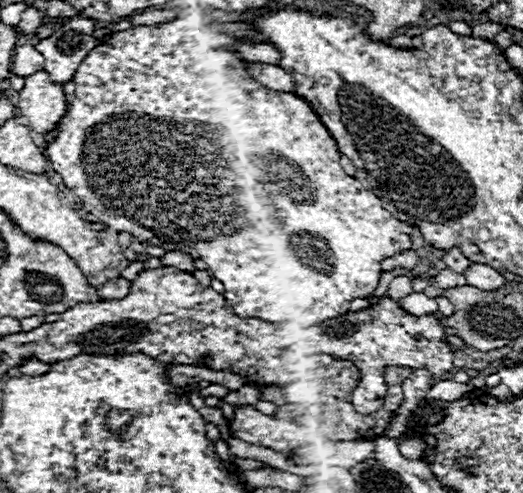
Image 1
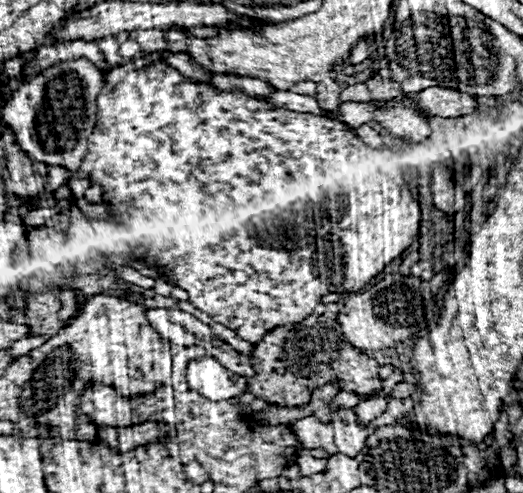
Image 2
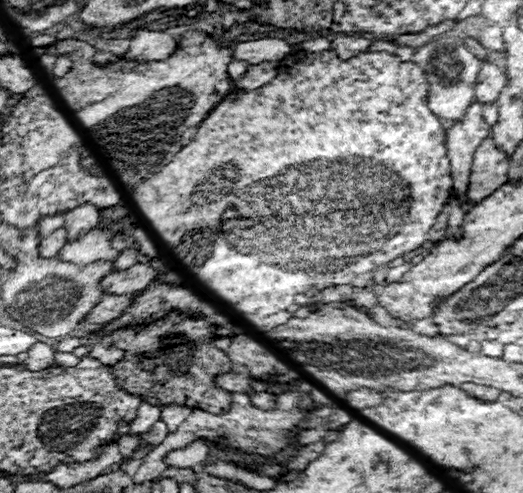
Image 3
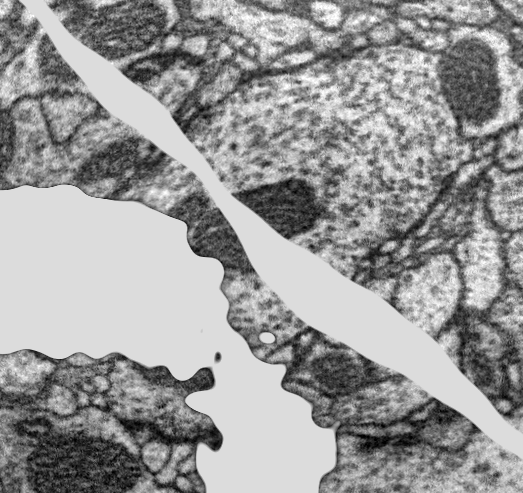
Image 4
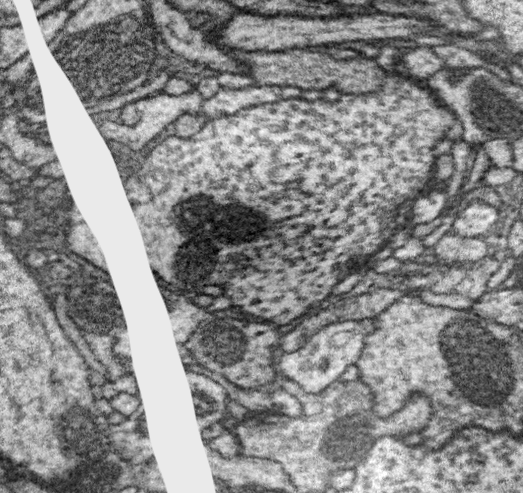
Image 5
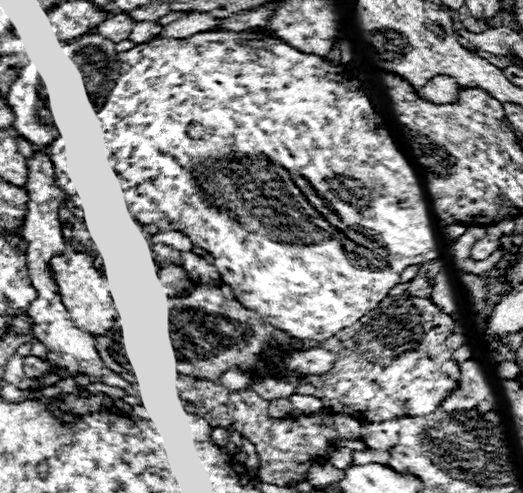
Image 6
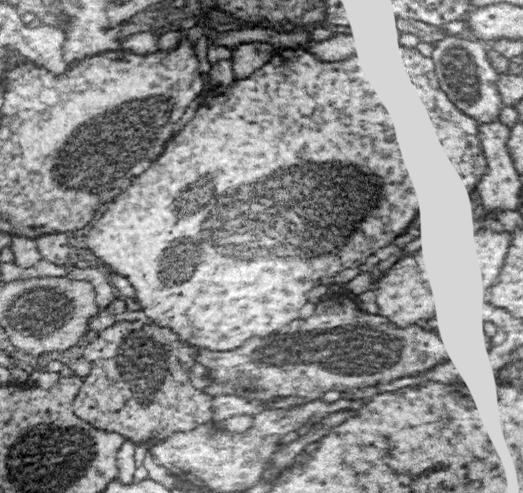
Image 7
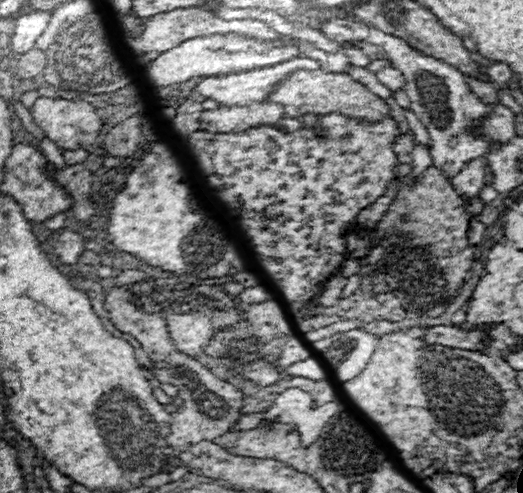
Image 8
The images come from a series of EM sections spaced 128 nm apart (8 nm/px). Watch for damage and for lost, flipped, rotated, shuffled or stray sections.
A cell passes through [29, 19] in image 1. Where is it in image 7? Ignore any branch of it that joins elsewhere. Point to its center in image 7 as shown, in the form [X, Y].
[508, 48]

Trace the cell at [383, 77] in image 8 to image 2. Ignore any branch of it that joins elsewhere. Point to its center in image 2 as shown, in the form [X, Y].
[108, 48]

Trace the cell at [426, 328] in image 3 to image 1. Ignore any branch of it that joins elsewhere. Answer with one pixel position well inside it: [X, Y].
[117, 288]

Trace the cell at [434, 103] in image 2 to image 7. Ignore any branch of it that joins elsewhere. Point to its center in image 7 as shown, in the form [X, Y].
[44, 45]

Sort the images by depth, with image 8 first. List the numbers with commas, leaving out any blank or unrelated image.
8, 5, 2, 4, 6, 7, 3, 1

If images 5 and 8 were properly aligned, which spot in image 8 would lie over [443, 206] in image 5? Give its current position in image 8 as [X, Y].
[416, 227]

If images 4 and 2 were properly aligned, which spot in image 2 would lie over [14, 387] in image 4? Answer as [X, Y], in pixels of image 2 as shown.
[477, 375]

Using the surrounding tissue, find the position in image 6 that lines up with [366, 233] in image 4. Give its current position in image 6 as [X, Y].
[199, 225]

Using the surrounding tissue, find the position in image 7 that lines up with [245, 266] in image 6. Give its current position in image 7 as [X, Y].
[290, 288]

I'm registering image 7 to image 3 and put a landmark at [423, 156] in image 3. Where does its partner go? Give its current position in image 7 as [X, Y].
[452, 137]

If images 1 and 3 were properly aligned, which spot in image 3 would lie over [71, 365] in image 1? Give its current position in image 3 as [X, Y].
[452, 390]

